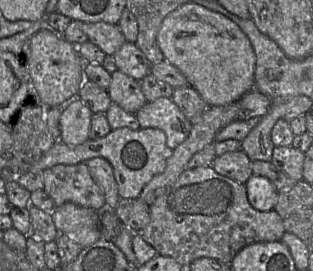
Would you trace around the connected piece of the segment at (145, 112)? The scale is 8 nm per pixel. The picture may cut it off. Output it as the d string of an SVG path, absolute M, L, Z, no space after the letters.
M171 98L148 101L135 113L141 128L157 128L166 134L167 145L175 149L186 140L192 123Z

